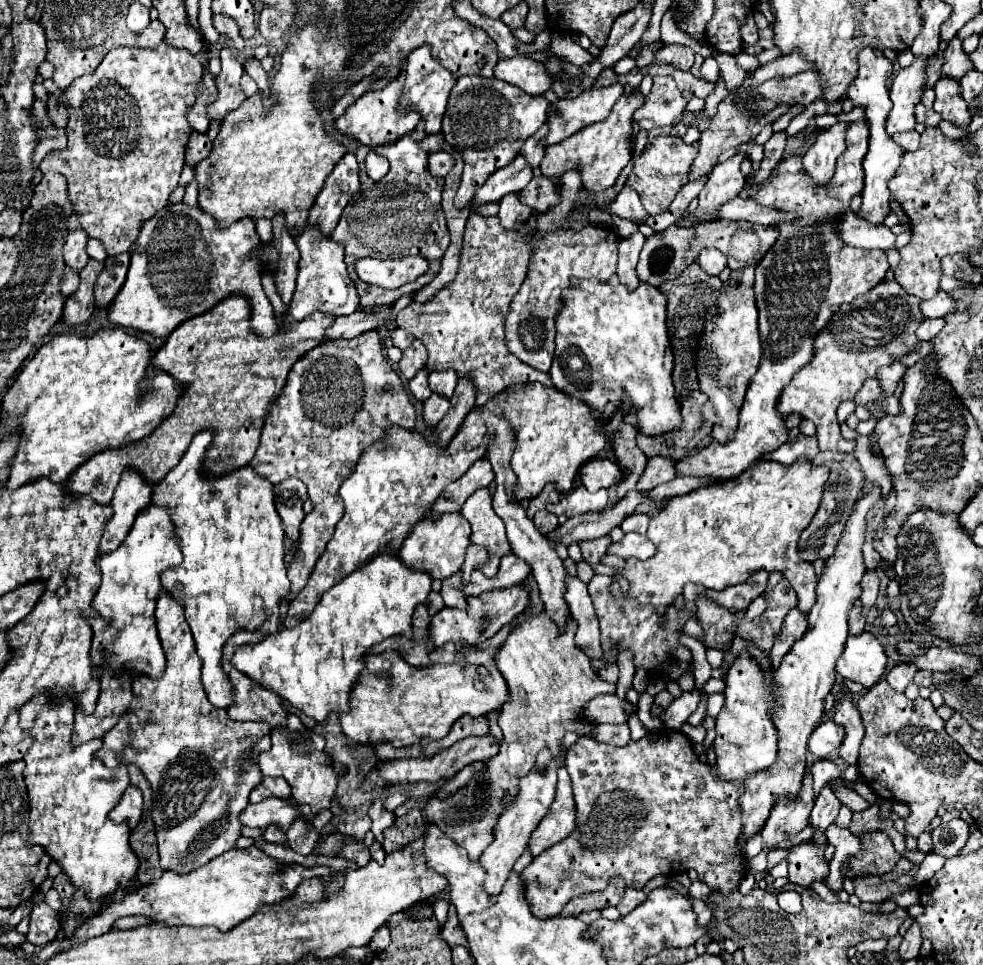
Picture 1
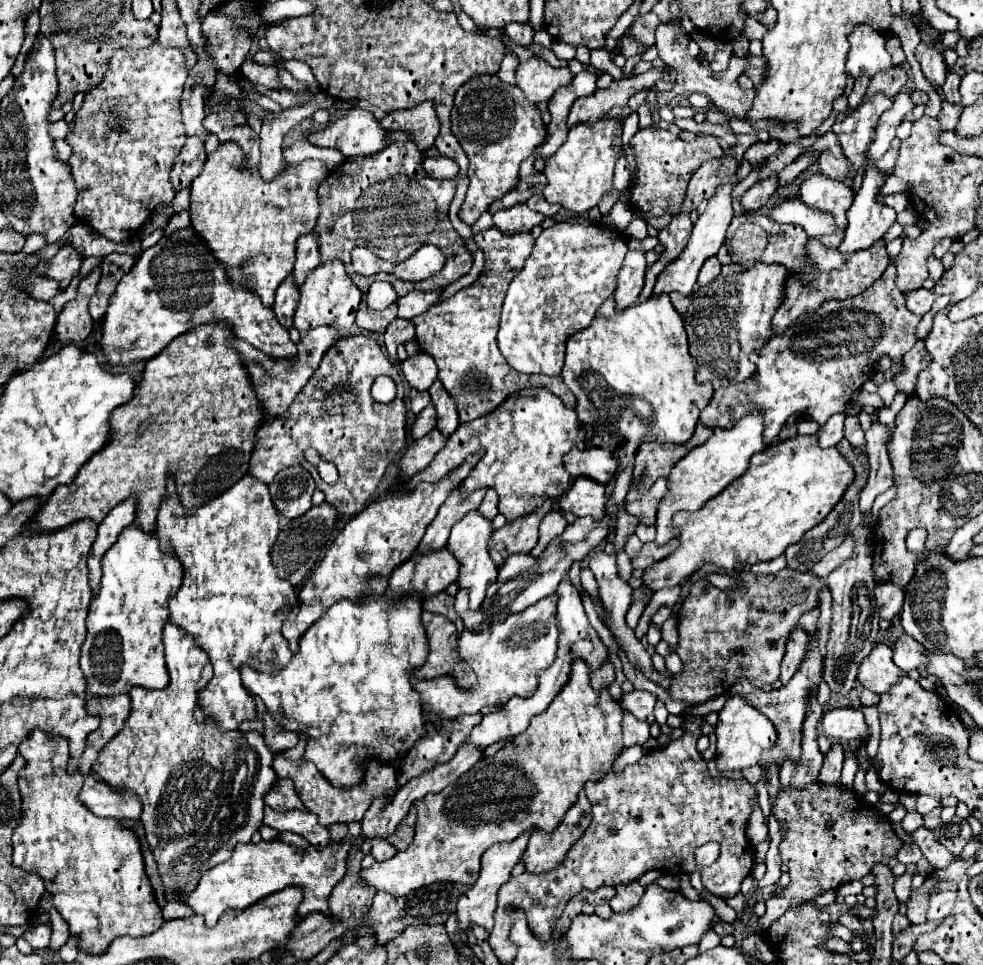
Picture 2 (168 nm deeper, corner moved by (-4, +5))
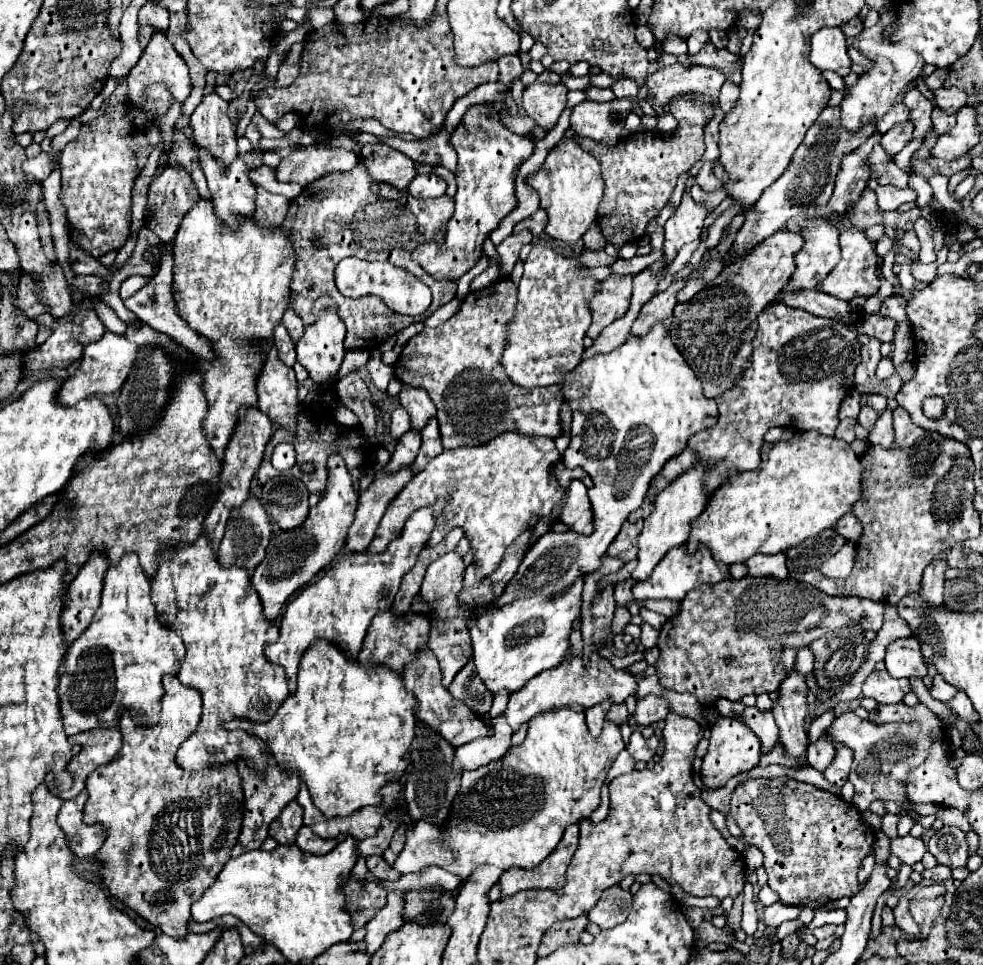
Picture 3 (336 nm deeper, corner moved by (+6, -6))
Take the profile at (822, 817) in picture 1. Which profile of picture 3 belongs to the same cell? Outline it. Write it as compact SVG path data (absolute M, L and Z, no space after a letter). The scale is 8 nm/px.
M825 731L821 733L821 737L815 743L811 743L807 747L807 761L817 771L825 771L825 767L833 761L833 755L835 755L835 745Z

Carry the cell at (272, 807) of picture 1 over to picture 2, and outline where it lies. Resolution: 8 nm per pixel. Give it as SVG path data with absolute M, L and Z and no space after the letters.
M265 806L265 818L263 818L265 826L271 826L279 832L287 832L291 828L291 832L301 834L303 838L311 840L311 844L319 850L323 850L329 844L329 832L325 826L321 826L318 822L317 815L308 811L289 810L289 812L275 812L273 808Z

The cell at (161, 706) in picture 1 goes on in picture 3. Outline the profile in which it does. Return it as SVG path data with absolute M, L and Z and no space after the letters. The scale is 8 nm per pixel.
M165 677L163 687L161 721L155 727L137 727L129 711L123 713L119 725L123 735L121 755L117 755L113 763L97 767L97 771L87 777L89 801L85 805L83 821L87 825L101 823L105 829L103 847L93 855L93 859L103 863L99 875L111 895L123 901L147 923L161 927L165 935L185 939L189 933L187 925L191 919L191 905L217 879L223 865L229 861L229 851L241 831L241 779L235 765L191 773L177 767L175 753L179 745L191 737L199 725L201 695L191 687L183 687L175 677Z

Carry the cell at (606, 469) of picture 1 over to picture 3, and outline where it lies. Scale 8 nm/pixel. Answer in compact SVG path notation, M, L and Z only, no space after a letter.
M557 461L557 463L553 465L553 475L557 477L557 481L559 481L559 485L561 485L563 489L567 489L573 479L581 479L581 481L583 481L583 479L587 477L587 473L585 473L581 467L577 467L577 469L567 469L567 467L563 465L563 461Z

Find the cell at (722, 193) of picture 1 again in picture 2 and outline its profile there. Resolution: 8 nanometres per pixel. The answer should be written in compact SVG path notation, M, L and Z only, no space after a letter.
M731 174L729 176L729 180L725 182L725 184L721 184L717 190L715 190L715 194L709 198L709 204L707 204L707 208L705 208L705 212L695 220L695 224L693 224L693 232L691 232L691 238L689 238L689 244L683 248L683 252L679 254L679 258L675 258L663 272L661 272L661 276L659 276L659 280L657 280L657 284L655 284L655 294L669 294L669 292L673 292L673 290L677 290L677 292L681 292L681 294L691 294L693 292L693 286L695 286L695 282L697 282L697 274L699 274L699 270L701 270L701 266L703 266L703 262L709 258L709 256L713 256L713 254L717 254L717 250L723 246L723 242L725 242L725 232L727 232L727 226L729 226L729 222L731 222L731 218L733 218L733 208L731 208L731 202L733 202L733 188L735 188L735 184L739 182L739 178L737 178L737 174Z

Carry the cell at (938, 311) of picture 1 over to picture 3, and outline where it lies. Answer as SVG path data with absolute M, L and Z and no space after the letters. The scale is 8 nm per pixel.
M891 295L891 297L885 297L881 301L881 315L883 317L891 317L893 321L905 321L907 315L905 315L905 307L907 307L907 301L899 295Z

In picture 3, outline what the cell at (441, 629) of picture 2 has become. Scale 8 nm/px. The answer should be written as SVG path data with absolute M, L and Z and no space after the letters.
M425 647L423 651L419 651L419 655L415 657L413 663L409 663L409 667L405 669L405 689L411 691L417 699L417 709L415 709L415 717L423 723L427 723L429 727L437 729L439 735L443 735L453 747L461 747L465 743L471 743L479 737L489 735L485 721L477 715L473 715L473 711L469 711L469 707L465 707L461 701L453 699L453 695L441 687L441 669L439 663L435 659L435 655Z

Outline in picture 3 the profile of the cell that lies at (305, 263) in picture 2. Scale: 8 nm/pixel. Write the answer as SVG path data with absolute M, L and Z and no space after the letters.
M289 307L289 309L285 311L285 315L283 315L283 325L285 325L289 337L293 339L293 343L297 343L297 341L303 337L303 323L301 323L301 319L295 315L293 307Z

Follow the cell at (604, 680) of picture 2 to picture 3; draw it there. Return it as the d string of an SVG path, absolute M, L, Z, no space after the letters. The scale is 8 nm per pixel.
M605 701L601 705L595 705L585 710L585 721L587 727L589 727L589 733L593 737L599 737L601 735L601 729L603 729L603 721L605 721L605 715L607 711L611 709L611 703Z

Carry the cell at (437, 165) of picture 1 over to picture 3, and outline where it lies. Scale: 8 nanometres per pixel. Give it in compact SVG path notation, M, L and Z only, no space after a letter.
M435 173L429 175L417 175L411 185L409 185L409 193L417 199L433 199L433 197L441 197L445 193L447 185L441 177L437 177Z

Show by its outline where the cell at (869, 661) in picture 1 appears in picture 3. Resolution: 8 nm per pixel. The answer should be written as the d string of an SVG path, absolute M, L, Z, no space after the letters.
M883 661L875 667L875 671L863 683L863 695L865 697L871 697L877 703L887 703L887 705L901 703L901 699L909 691L911 691L911 681L909 679L893 679L887 673Z

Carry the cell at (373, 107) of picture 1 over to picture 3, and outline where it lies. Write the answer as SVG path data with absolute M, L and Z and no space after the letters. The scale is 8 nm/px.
M303 147L301 151L295 151L281 159L281 165L275 169L277 181L285 183L299 183L301 187L307 187L315 179L329 175L333 171L351 171L357 165L357 155L353 151L345 151L339 147Z

